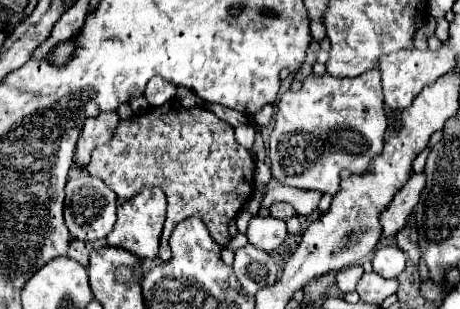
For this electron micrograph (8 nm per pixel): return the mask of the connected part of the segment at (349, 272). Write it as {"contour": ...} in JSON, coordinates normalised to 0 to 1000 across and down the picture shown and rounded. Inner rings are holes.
{"contour":[[[770,858],[770,864],[752,864],[735,883],[735,929],[743,948],[765,948],[778,922],[778,903],[787,896],[787,864]]]}

